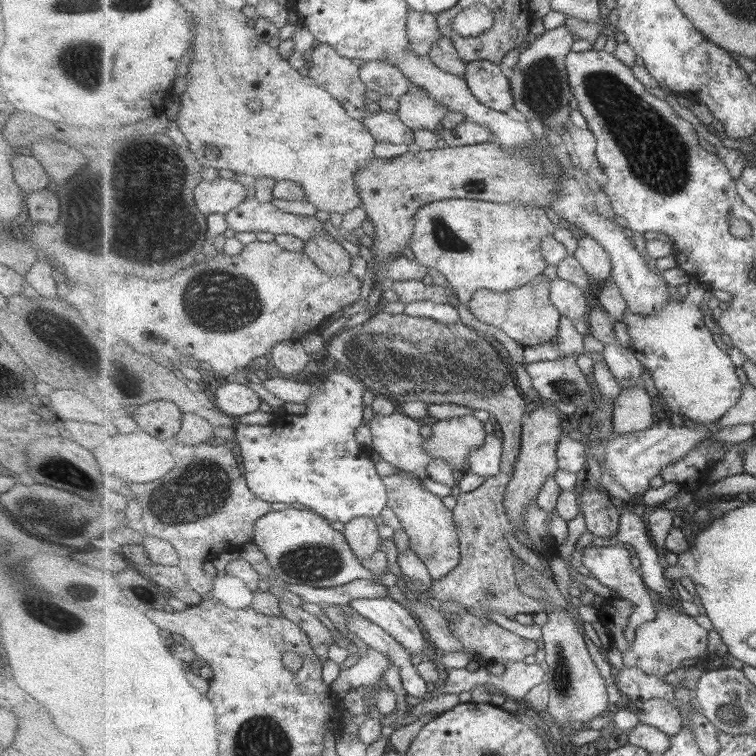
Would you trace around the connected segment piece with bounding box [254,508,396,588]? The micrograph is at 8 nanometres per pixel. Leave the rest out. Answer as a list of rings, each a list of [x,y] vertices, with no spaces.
[[[308,509],[272,511],[256,523],[254,543],[265,553],[277,577],[288,584],[333,588],[354,580],[373,579],[388,588],[395,585],[396,576],[390,572],[376,575],[367,569],[357,558],[344,531],[331,528],[329,523]]]

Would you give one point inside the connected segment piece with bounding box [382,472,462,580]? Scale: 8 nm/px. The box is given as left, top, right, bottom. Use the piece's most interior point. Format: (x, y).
(427, 520)

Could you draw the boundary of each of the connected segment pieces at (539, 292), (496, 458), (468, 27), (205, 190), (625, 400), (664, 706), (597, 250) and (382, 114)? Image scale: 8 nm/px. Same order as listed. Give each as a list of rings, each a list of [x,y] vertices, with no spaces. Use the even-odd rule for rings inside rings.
[[[539,275],[529,284],[507,292],[481,289],[471,299],[469,311],[483,323],[502,330],[524,348],[553,343],[559,335],[562,314],[552,302],[551,282],[547,276]]]
[[[493,433],[488,434],[485,447],[472,451],[472,456],[469,457],[469,471],[484,478],[494,477],[501,472],[503,454],[504,441],[499,440]]]
[[[472,4],[455,19],[454,30],[464,38],[479,37],[495,24],[492,10],[483,4]]]
[[[217,178],[213,182],[204,181],[195,190],[195,202],[205,216],[226,215],[246,199],[247,189],[232,179]]]
[[[644,386],[623,387],[621,395],[614,402],[612,424],[615,438],[621,434],[643,432],[652,428],[653,398]]]
[[[652,698],[639,703],[635,712],[643,724],[659,728],[670,737],[679,734],[684,728],[680,709],[662,698]]]
[[[585,235],[578,241],[575,255],[594,282],[598,280],[607,281],[612,277],[611,255],[591,235]]]
[[[382,110],[378,113],[369,112],[363,123],[379,142],[407,145],[415,142],[413,129],[401,120],[398,113],[392,114]]]

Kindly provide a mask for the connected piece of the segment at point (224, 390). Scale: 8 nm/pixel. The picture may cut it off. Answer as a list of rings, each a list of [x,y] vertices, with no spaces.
[[[221,381],[214,399],[219,410],[233,417],[259,411],[259,406],[263,404],[261,401],[261,396],[246,385],[226,381]]]

